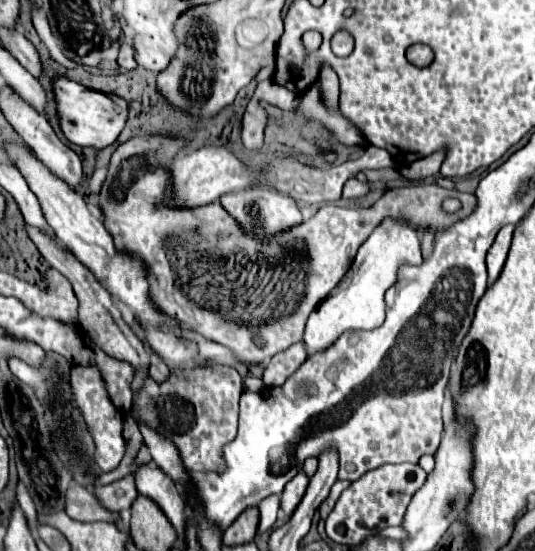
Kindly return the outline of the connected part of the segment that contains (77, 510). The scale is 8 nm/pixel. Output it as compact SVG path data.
M74 485L70 489L70 495L66 495L66 513L72 519L78 521L116 521L116 515L112 511L108 511L98 499L96 495L82 487L82 485Z

